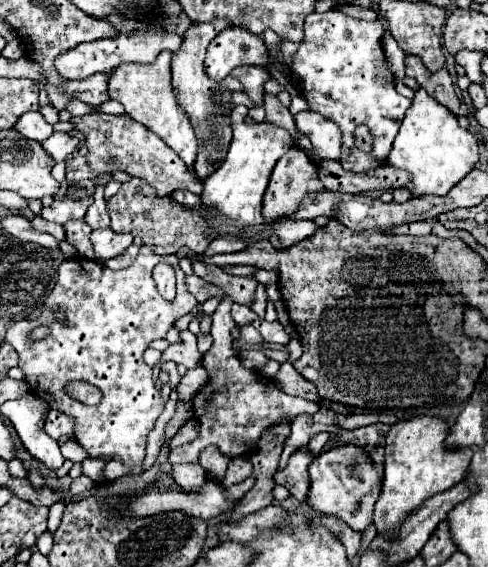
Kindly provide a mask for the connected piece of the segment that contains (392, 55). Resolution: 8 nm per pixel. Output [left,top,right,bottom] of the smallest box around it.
[383,29,406,81]

